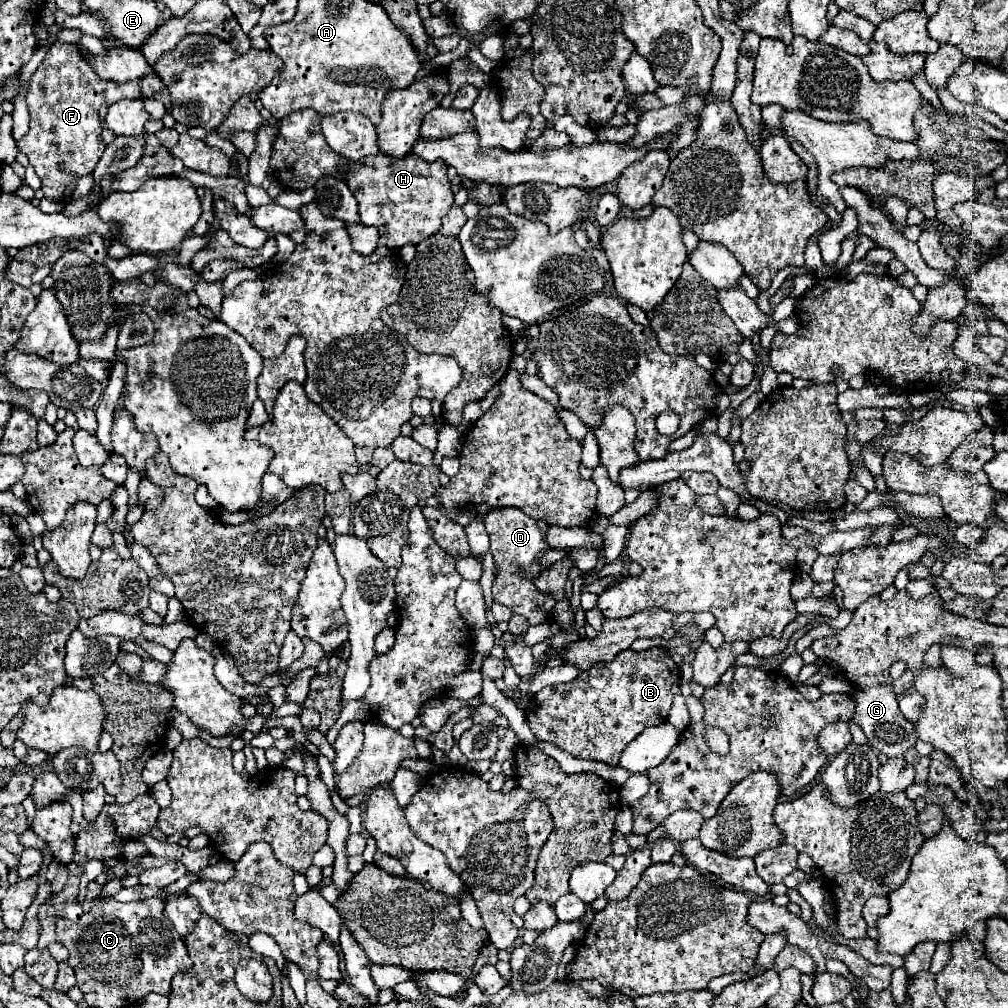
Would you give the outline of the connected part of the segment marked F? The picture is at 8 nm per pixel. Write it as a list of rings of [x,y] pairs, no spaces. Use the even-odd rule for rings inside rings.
[[[55,42],[45,60],[39,64],[37,72],[29,80],[29,90],[25,96],[29,108],[29,132],[17,142],[17,148],[29,158],[37,176],[43,182],[43,194],[53,202],[71,200],[77,180],[91,174],[95,164],[103,154],[99,108],[103,104],[119,102],[123,98],[139,98],[141,84],[133,82],[109,82],[99,80],[93,68],[87,64],[77,44]]]

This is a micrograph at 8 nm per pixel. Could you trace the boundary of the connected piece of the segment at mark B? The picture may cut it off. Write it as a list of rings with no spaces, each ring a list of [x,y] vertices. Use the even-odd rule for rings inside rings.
[[[649,648],[643,652],[623,650],[611,664],[589,668],[587,672],[581,672],[575,680],[567,684],[543,688],[529,700],[525,708],[525,718],[531,732],[539,740],[547,740],[559,746],[561,750],[573,754],[575,758],[597,760],[609,766],[617,766],[621,752],[631,740],[635,740],[647,726],[659,726],[667,722],[673,696],[681,694],[679,684],[681,684],[681,670],[665,648]]]

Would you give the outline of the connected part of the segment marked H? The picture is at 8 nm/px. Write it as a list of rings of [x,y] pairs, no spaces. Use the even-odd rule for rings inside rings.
[[[385,154],[379,156],[367,156],[367,160],[355,162],[355,174],[347,176],[345,180],[355,194],[359,202],[359,216],[361,224],[379,228],[379,246],[399,250],[405,244],[419,244],[433,236],[441,228],[441,218],[449,212],[453,206],[453,192],[451,192],[451,180],[447,176],[447,164],[445,162],[427,162],[415,154],[405,158],[391,158]]]

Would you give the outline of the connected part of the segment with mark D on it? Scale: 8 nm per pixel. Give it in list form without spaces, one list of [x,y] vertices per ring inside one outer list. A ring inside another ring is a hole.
[[[509,506],[509,508],[489,508],[489,512],[485,514],[485,528],[491,538],[491,554],[499,566],[499,574],[493,582],[495,602],[509,606],[515,614],[525,616],[531,626],[547,622],[551,616],[545,616],[545,614],[553,612],[555,600],[551,600],[551,596],[543,596],[543,592],[539,592],[533,586],[533,580],[525,578],[519,570],[529,568],[537,560],[539,552],[549,550],[545,542],[545,532],[549,524],[543,520],[533,520],[519,508]],[[537,606],[541,606],[541,610],[537,610]]]

